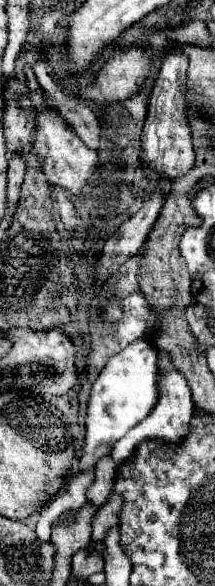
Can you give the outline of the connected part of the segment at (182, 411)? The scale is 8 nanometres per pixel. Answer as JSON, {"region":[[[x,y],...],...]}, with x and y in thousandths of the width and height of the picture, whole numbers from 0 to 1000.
{"region":[[[744,599],[744,681],[726,684],[707,705],[670,718],[623,725],[558,753],[540,753],[540,763],[521,763],[512,780],[558,794],[586,783],[605,783],[633,759],[679,753],[679,749],[744,749],[772,756],[847,753],[856,739],[874,739],[874,732],[884,732],[893,698],[902,698],[902,688],[884,677],[874,650],[856,647],[856,640],[837,633],[819,633],[819,626],[800,623],[800,609],[781,609],[781,602],[763,602],[763,599]]]}

